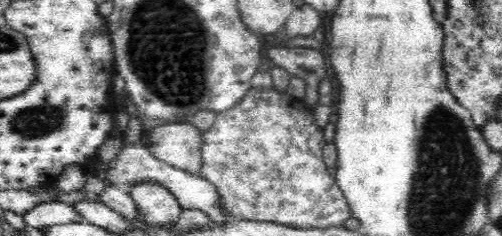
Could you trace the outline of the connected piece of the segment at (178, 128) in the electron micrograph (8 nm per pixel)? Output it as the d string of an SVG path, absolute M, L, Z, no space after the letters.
M174 123L150 129L143 144L161 161L191 174L199 174L202 166L200 149L202 135L198 129L184 123Z

